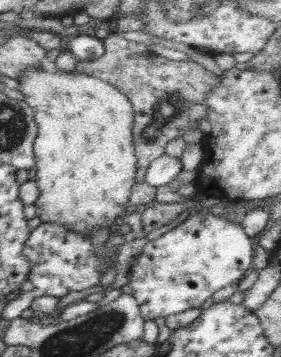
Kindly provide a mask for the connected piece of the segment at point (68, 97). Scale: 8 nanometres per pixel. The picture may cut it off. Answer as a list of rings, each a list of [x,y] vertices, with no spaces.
[[[50,65],[43,66],[42,68],[24,68],[19,75],[18,91],[24,97],[23,101],[32,108],[34,112],[34,119],[37,125],[37,134],[33,143],[33,152],[35,155],[36,166],[36,185],[39,189],[38,199],[33,203],[36,206],[37,217],[44,223],[62,224],[66,229],[81,233],[82,237],[89,239],[90,232],[94,227],[109,227],[117,217],[126,215],[126,207],[132,186],[135,183],[135,175],[137,172],[137,161],[134,146],[133,146],[133,113],[134,109],[132,104],[124,93],[121,93],[117,87],[103,79],[83,74],[82,72],[63,72]]]

